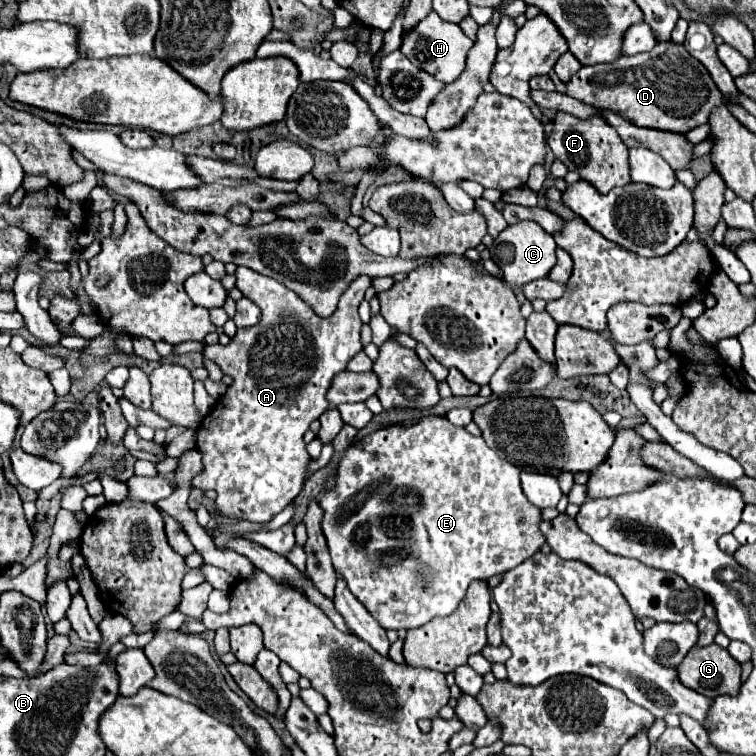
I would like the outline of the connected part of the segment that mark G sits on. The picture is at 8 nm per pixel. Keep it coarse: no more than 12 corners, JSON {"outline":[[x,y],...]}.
{"outline":[[718,644],[694,646],[680,682],[708,698],[736,696],[740,664]]}

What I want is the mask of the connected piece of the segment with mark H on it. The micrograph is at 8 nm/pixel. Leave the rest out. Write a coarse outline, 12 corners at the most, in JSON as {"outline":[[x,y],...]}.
{"outline":[[428,14],[402,40],[402,54],[438,82],[466,68],[472,40]]}

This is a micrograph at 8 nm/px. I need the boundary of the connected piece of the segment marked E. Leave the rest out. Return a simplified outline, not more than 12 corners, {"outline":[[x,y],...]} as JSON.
{"outline":[[446,416],[380,428],[322,494],[386,630],[540,552],[520,470]]}

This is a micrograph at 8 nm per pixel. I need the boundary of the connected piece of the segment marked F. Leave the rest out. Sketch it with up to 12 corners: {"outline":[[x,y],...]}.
{"outline":[[558,112],[548,146],[598,192],[630,182],[602,116]]}

